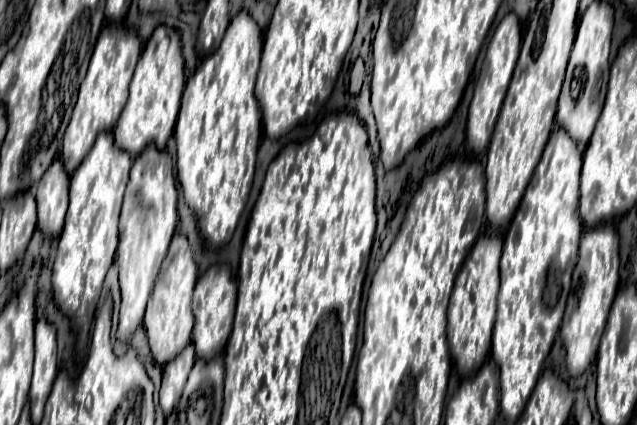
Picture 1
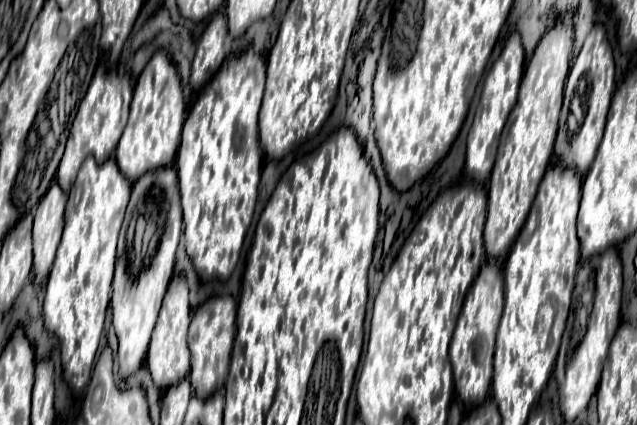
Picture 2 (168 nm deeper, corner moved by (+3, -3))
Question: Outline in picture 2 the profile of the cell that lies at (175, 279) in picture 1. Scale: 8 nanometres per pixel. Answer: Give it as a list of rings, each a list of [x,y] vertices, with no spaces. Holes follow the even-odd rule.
[[[174,273],[168,289],[166,289],[166,297],[162,301],[162,309],[158,313],[158,321],[150,339],[150,349],[146,355],[146,365],[152,373],[154,383],[160,389],[166,389],[174,383],[178,383],[188,371],[190,371],[190,351],[188,351],[188,343],[186,343],[186,333],[188,333],[188,323],[192,318],[192,309],[190,309],[190,301],[188,301],[188,283],[180,273]]]

